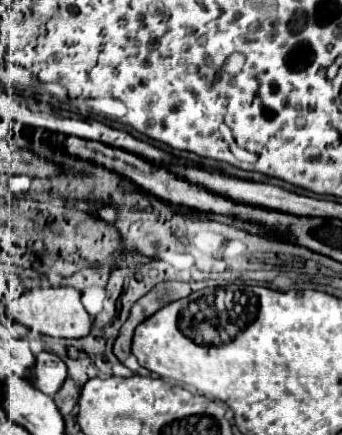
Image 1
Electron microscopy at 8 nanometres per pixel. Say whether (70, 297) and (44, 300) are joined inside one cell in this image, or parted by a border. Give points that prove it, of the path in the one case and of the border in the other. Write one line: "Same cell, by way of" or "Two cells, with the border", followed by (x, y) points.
Same cell, by way of (57, 304)

